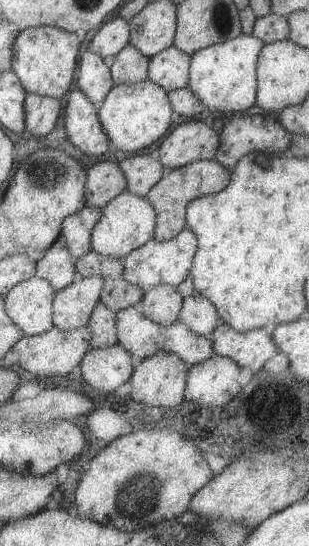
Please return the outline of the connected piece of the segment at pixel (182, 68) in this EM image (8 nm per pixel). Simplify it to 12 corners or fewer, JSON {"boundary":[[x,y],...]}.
{"boundary":[[170,47],[151,58],[149,79],[169,92],[190,84],[192,61]]}

